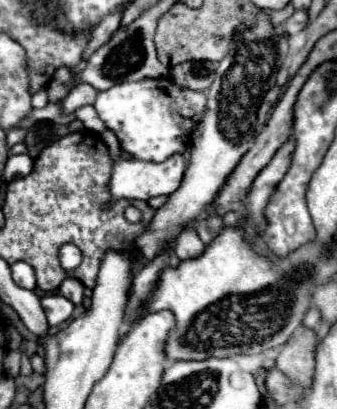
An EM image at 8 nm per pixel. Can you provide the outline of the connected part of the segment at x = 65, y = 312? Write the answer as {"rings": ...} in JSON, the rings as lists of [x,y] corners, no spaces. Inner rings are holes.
{"rings":[[[61,294],[43,296],[43,310],[49,320],[49,326],[57,326],[57,324],[65,322],[67,318],[71,318],[73,308],[75,308],[75,304]]]}

